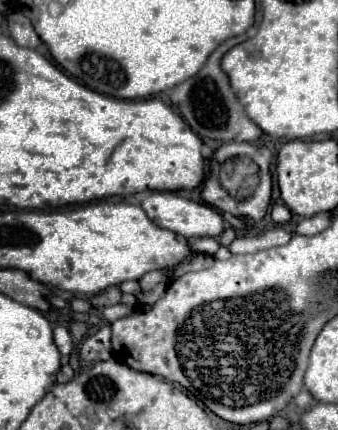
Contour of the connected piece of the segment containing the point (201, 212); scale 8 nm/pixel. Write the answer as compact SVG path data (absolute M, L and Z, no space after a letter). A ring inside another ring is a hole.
M154 192L142 202L144 212L160 228L172 230L184 238L220 236L224 230L224 220L218 210L192 202L172 192Z

